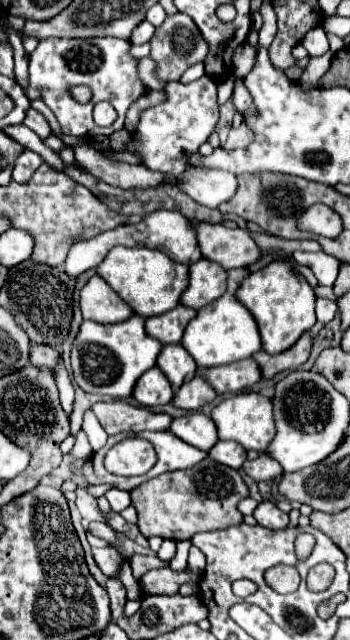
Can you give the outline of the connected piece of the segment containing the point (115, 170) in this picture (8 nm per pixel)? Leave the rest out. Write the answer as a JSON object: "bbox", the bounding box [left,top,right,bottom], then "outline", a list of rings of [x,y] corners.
{"bbox":[76,142,164,190],"outline":[[[88,142],[76,144],[76,160],[92,176],[96,176],[102,182],[108,182],[112,186],[124,188],[124,190],[156,186],[164,178],[160,172],[148,170],[146,166],[132,166],[132,164],[126,164],[126,162],[112,162],[102,154],[102,150],[98,150],[96,146],[92,146]]]}

